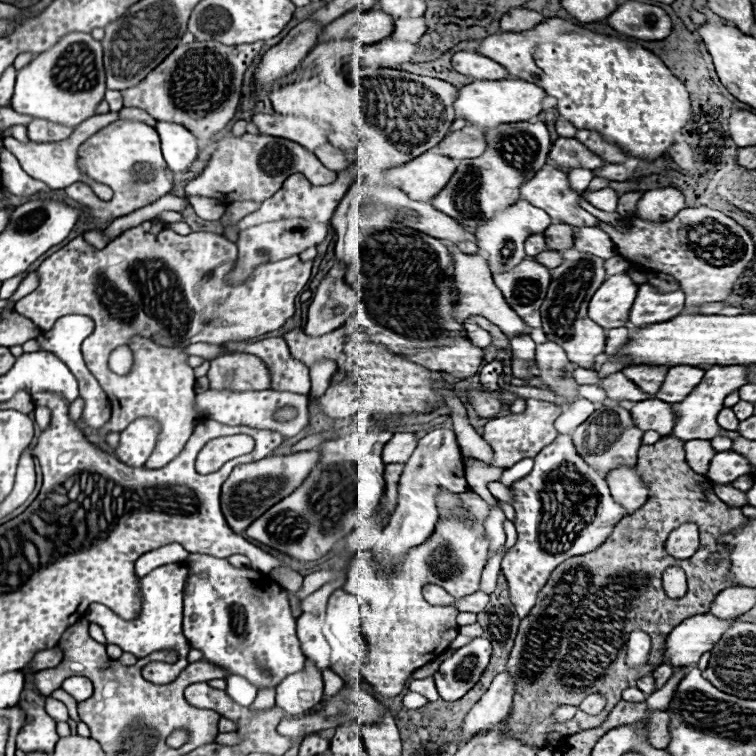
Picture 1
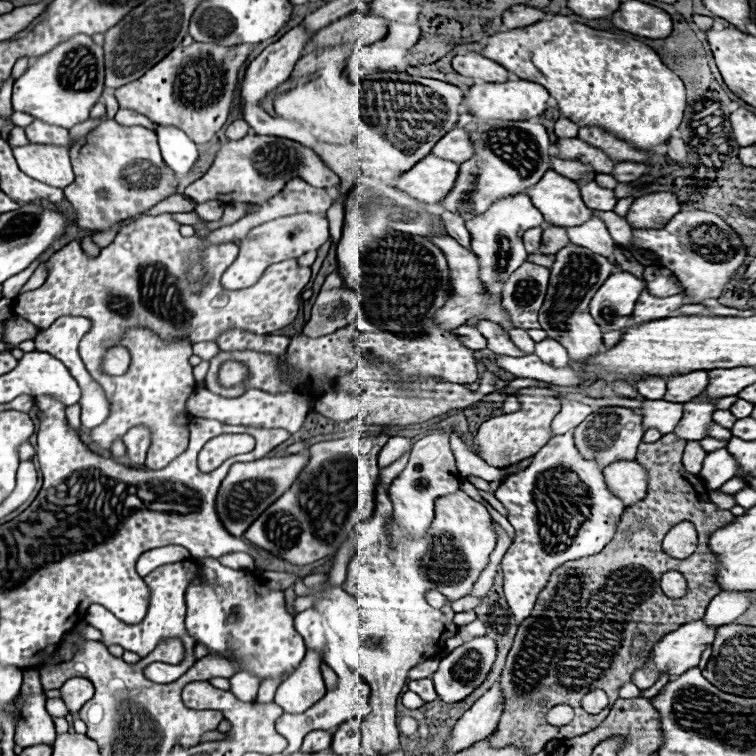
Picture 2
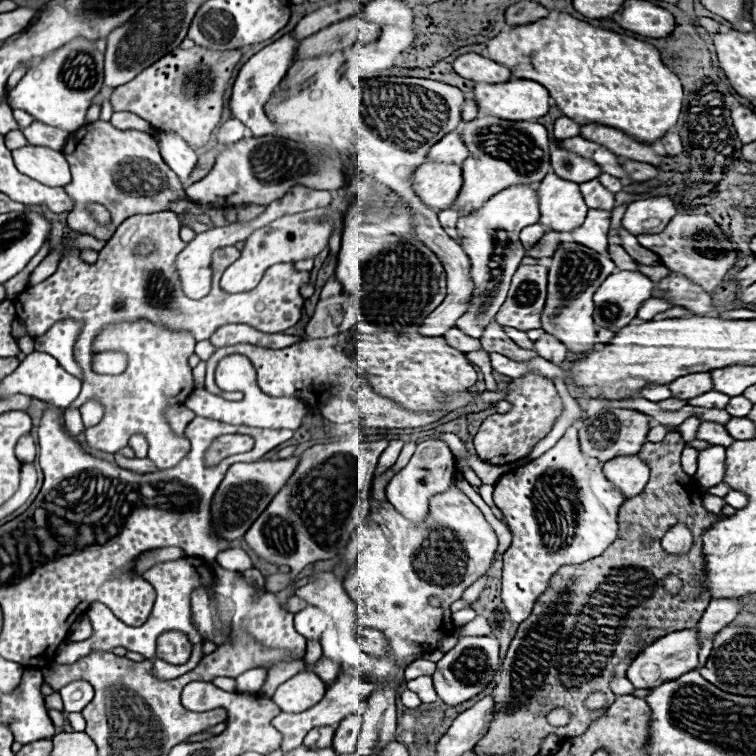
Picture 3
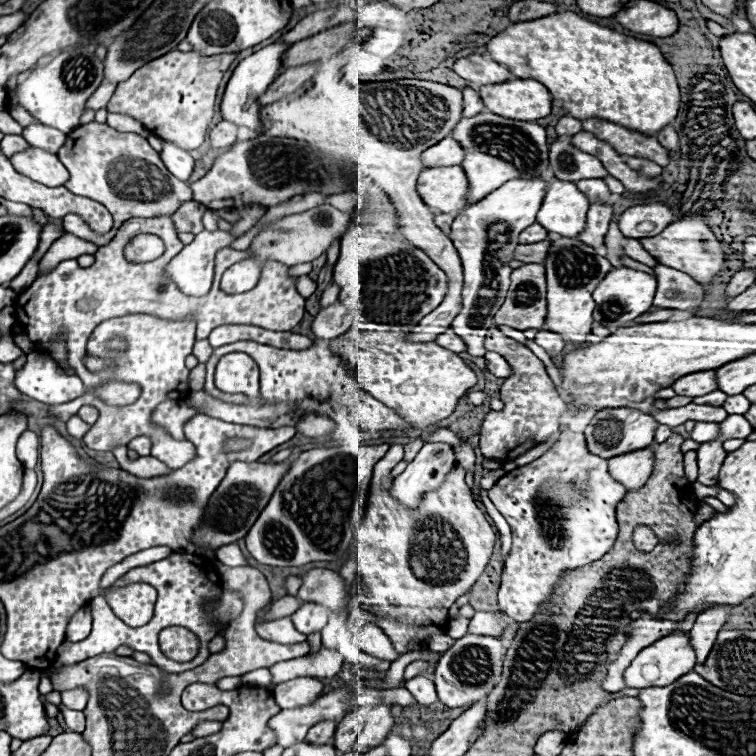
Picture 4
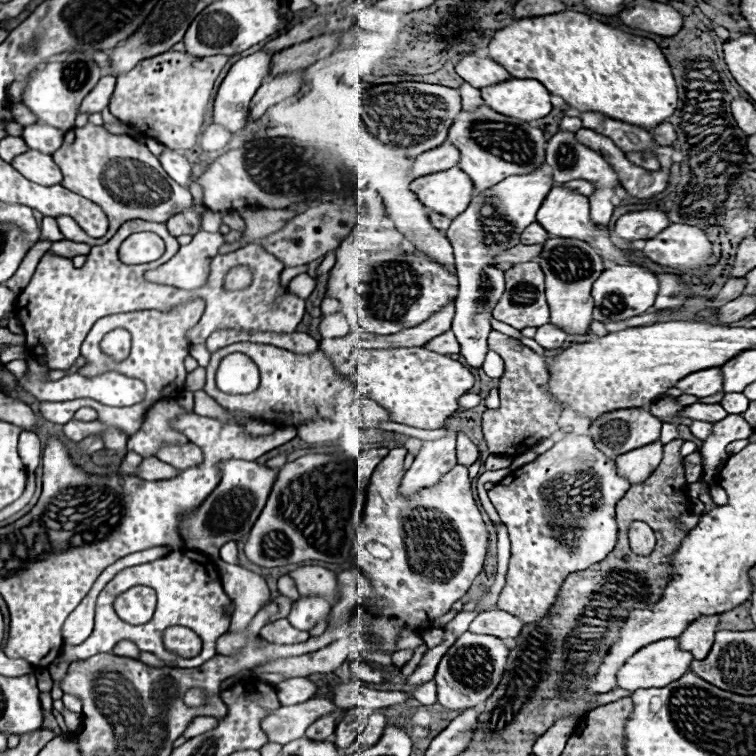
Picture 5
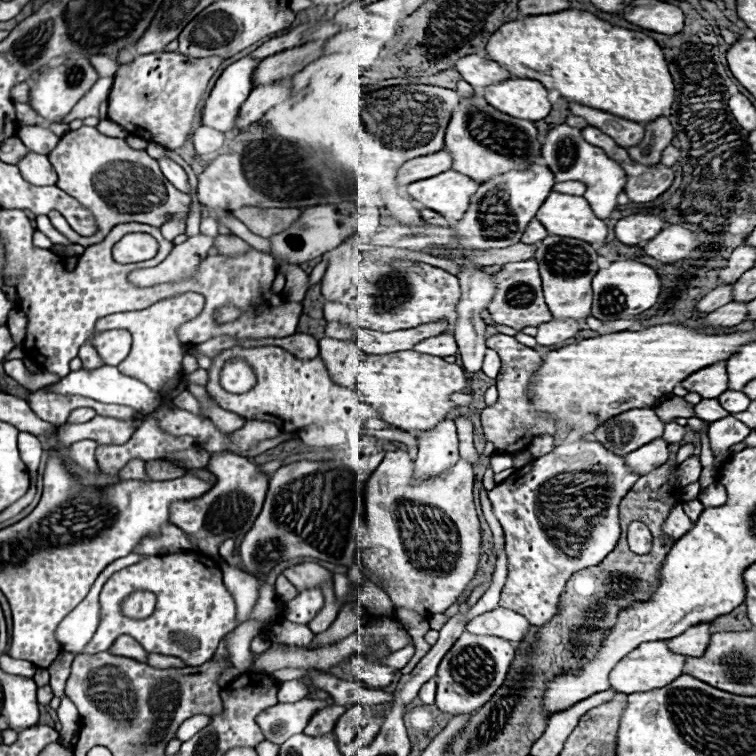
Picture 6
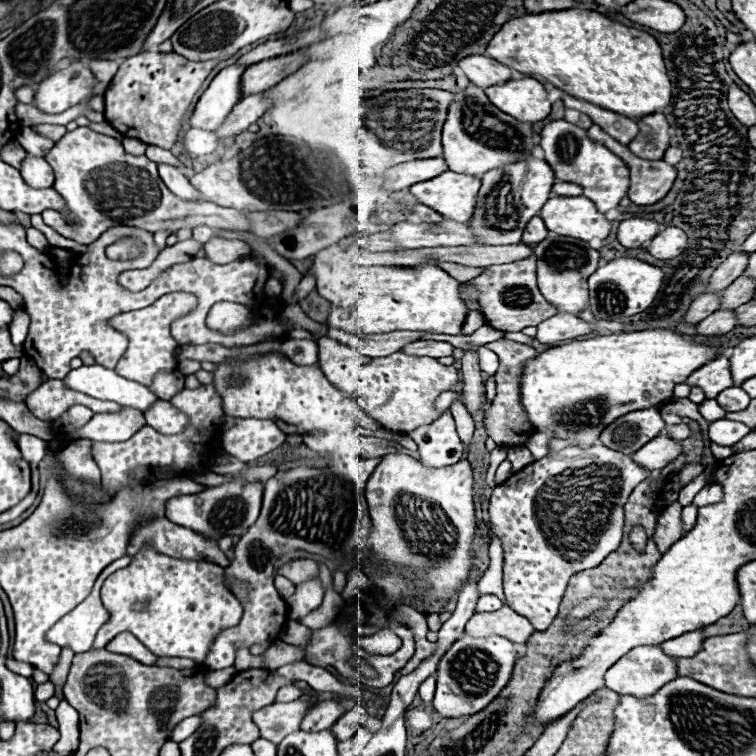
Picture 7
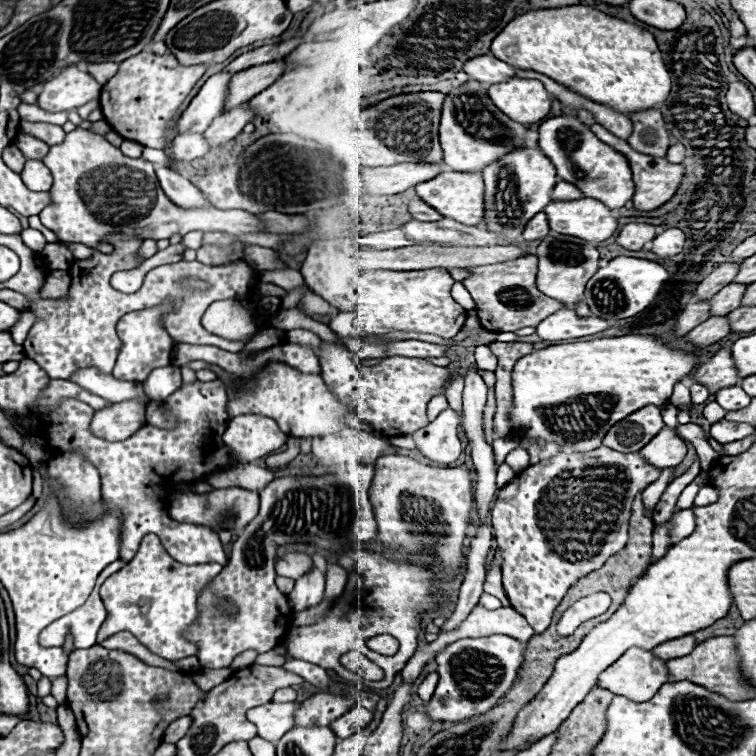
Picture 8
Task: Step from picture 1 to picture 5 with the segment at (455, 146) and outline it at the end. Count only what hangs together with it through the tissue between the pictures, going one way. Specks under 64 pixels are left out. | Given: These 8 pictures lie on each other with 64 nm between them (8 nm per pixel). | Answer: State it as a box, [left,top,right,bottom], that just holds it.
[410,142,460,178]

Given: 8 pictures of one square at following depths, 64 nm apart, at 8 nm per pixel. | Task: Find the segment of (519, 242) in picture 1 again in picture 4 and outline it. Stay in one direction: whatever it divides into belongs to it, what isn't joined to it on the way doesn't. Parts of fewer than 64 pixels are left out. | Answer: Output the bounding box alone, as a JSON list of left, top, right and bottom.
[448,176,546,358]

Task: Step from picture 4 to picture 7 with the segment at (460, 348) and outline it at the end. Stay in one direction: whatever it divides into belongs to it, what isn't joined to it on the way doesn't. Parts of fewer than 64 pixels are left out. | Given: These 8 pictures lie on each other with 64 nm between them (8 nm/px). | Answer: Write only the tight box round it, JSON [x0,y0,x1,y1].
[400,340,454,358]

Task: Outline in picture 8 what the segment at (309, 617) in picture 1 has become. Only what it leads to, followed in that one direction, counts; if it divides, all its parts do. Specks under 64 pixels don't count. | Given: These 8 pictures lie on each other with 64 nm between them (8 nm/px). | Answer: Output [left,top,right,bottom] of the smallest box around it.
[288,568,324,612]

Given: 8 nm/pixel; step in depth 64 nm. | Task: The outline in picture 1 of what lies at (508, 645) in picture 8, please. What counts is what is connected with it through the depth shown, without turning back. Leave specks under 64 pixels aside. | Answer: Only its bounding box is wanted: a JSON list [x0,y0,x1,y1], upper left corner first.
[434,638,492,702]

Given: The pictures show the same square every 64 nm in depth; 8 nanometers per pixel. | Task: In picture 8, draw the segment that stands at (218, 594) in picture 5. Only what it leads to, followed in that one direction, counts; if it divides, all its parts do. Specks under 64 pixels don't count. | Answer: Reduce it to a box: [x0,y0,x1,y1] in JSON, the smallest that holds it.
[98,536,222,660]

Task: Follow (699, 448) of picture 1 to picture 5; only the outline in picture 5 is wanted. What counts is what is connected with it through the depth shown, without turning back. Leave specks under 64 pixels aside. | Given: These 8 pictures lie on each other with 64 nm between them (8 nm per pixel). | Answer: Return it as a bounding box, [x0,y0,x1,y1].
[684,452,702,482]

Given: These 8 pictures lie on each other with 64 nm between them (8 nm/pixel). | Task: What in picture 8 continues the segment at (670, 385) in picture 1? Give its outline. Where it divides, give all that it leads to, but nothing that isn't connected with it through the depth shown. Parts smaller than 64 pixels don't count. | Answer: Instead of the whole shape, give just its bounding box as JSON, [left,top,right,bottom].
[694,348,740,394]

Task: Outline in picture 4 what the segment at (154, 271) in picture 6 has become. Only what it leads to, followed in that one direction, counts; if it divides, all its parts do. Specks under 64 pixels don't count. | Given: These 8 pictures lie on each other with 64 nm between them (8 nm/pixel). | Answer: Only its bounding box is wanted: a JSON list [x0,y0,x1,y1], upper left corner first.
[166,230,234,296]

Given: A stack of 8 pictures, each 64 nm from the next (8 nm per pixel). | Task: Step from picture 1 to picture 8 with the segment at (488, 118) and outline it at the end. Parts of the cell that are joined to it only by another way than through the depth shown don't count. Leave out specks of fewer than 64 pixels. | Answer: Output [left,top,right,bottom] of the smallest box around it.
[488,78,550,124]

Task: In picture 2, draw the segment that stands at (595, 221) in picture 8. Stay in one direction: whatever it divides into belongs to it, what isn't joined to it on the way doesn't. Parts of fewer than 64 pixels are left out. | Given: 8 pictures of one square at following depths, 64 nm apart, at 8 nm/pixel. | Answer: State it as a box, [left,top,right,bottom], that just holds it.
[528,170,592,228]

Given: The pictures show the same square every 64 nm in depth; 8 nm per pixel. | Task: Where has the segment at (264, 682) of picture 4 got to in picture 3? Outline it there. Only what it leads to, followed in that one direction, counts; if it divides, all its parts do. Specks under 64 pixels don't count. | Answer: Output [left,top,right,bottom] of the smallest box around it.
[236,668,268,694]

